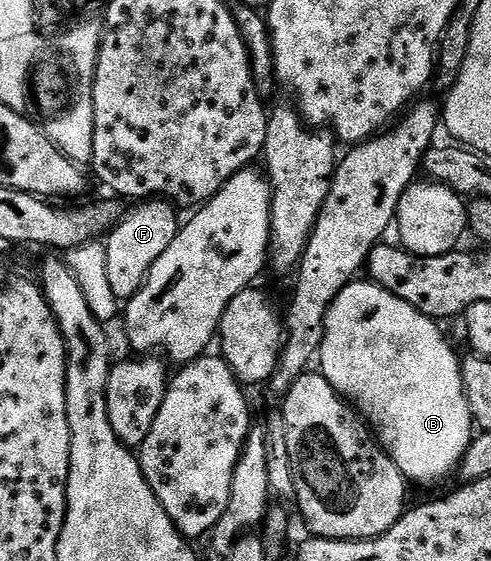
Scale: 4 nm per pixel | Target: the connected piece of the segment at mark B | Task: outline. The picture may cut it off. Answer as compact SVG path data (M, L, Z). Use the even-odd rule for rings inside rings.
M354 281L349 283L335 297L333 304L325 315L325 335L321 339L319 359L321 355L321 367L319 374L331 384L342 399L348 401L359 412L360 418L371 428L372 434L381 445L381 450L388 455L389 459L401 470L406 480L413 479L441 479L449 470L456 468L465 456L465 450L475 438L475 427L471 422L469 402L465 396L465 386L461 380L461 368L458 360L455 361L451 352L445 348L440 337L437 336L438 324L421 311L416 311L407 301L395 297L387 289L372 281Z

